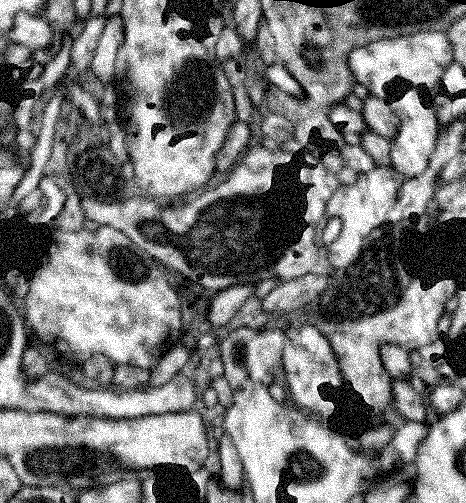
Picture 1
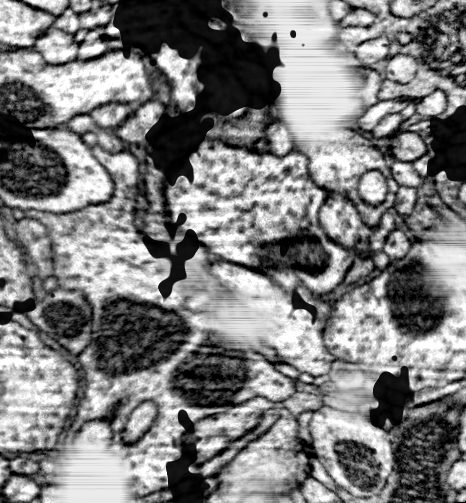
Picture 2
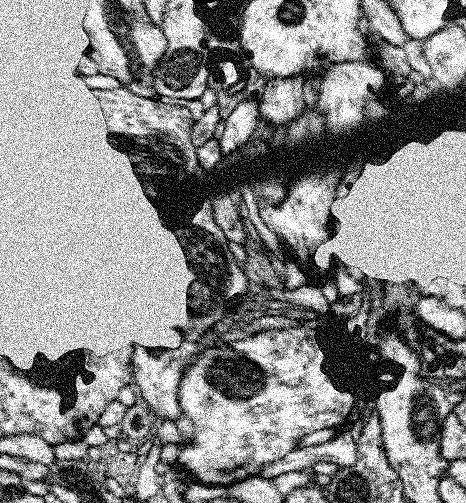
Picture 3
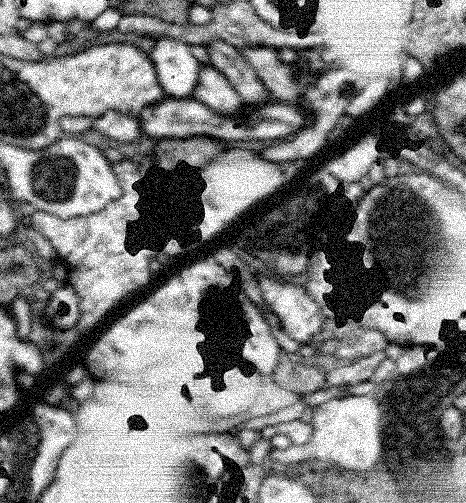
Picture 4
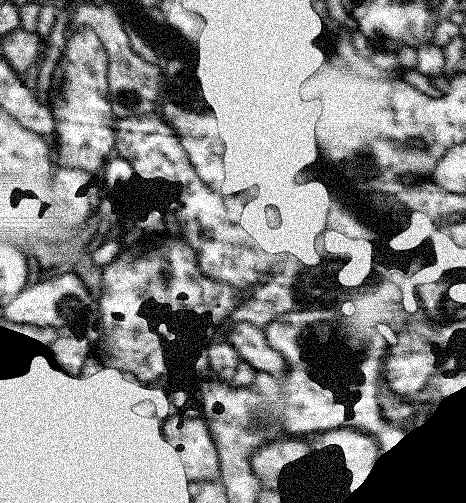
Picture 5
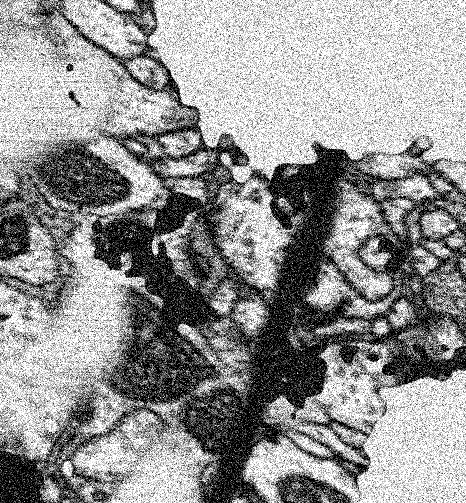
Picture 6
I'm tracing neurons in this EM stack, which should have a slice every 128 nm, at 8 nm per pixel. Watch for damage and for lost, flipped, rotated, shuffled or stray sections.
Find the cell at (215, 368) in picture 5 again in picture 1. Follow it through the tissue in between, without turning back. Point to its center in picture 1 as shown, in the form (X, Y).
(310, 367)

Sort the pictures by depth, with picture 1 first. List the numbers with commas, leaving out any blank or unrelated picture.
1, 3, 4, 2, 6, 5

